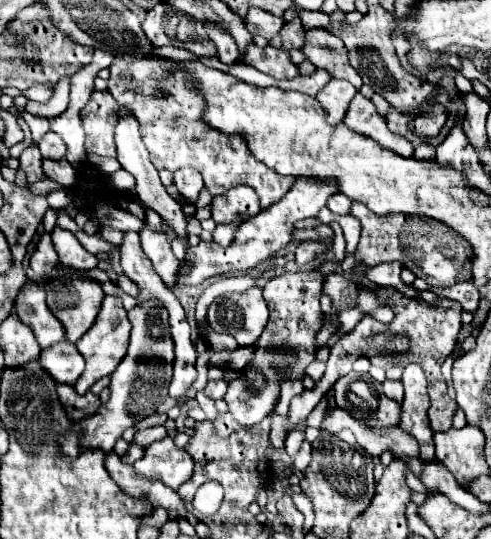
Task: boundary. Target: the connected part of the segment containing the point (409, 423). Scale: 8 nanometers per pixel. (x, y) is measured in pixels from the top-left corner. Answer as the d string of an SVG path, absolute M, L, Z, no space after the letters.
M408 364L402 374L402 384L404 384L404 404L402 404L402 418L400 418L400 428L414 436L420 444L420 458L432 462L436 460L434 454L434 432L430 430L430 420L428 420L428 408L430 408L430 398L426 392L426 376L418 364Z

